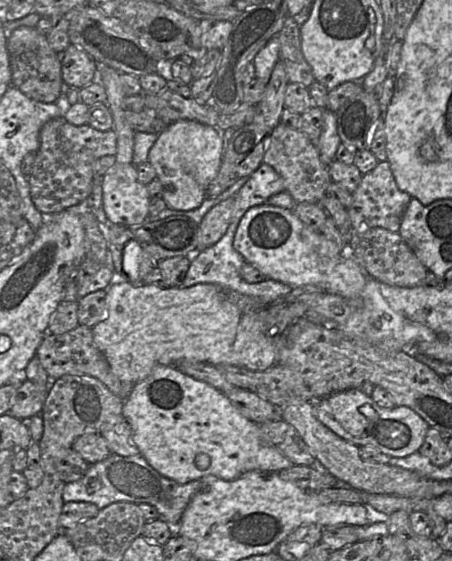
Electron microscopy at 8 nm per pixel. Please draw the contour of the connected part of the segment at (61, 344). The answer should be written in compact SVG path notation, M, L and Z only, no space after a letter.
M78 325L64 334L46 334L36 351L36 356L51 380L64 375L88 375L101 381L114 395L125 400L135 384L121 381L111 370L103 353L97 348L92 329Z

